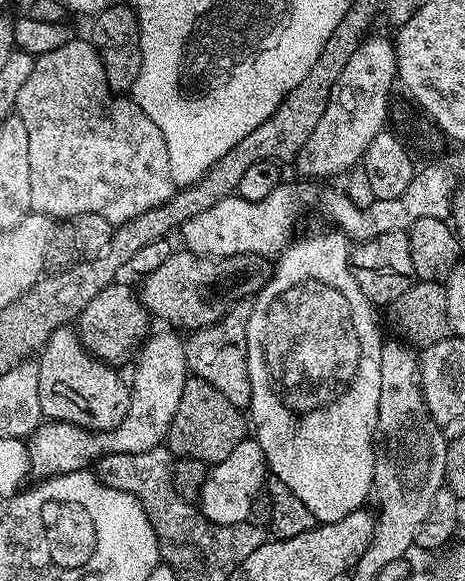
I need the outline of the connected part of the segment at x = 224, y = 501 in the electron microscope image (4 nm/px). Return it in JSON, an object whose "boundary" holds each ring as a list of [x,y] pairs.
{"boundary":[[[254,438],[238,442],[236,449],[222,462],[211,465],[206,482],[198,497],[198,507],[215,524],[242,524],[250,514],[251,503],[262,492],[269,475],[268,463],[262,446]]]}

